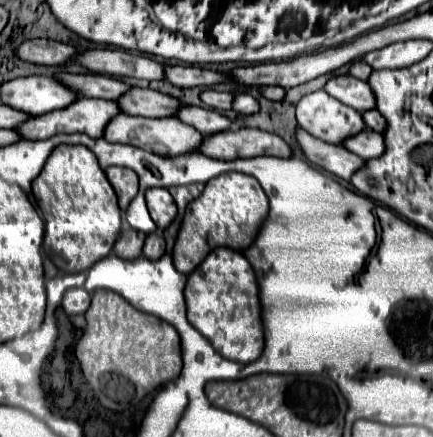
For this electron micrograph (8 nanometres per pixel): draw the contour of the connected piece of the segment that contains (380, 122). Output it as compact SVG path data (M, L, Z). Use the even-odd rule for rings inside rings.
M371 109L371 111L365 111L363 113L363 119L367 123L369 129L377 131L377 133L383 133L385 131L385 117L377 111L377 109Z

